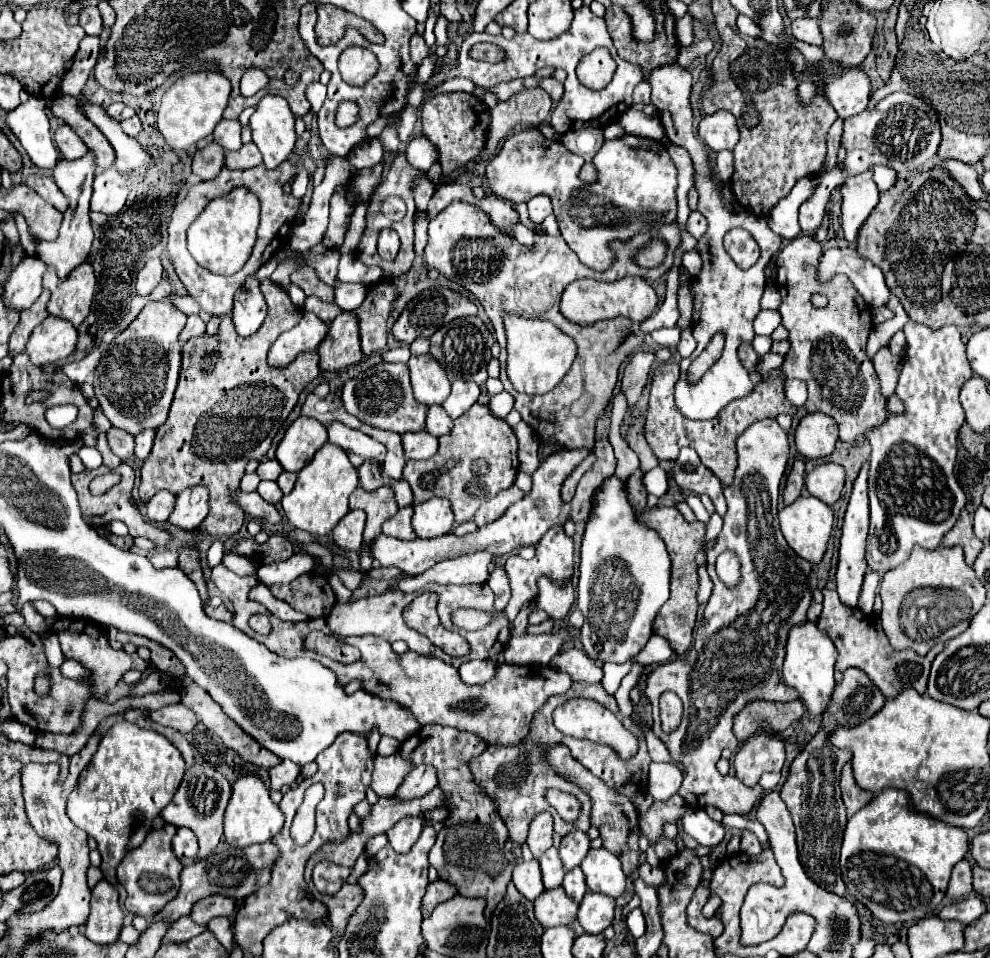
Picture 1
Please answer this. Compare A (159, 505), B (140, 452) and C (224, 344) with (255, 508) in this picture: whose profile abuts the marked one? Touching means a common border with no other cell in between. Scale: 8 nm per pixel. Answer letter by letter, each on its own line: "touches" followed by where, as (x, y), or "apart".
A: apart
B: apart
C: touches (239, 506)

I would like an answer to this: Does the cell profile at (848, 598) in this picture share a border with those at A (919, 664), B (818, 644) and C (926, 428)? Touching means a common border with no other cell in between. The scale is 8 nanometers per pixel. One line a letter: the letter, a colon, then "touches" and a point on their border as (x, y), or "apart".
A: touches (843, 603)
B: apart
C: touches (868, 515)

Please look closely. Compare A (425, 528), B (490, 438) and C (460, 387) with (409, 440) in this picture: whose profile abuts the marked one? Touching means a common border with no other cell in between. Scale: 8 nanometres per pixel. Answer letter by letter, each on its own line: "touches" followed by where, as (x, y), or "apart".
A: apart
B: touches (428, 457)
C: apart

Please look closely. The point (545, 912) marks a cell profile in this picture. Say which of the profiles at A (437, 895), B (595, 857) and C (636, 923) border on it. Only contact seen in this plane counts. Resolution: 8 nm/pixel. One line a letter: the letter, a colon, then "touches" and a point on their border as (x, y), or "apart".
A: apart
B: apart
C: apart

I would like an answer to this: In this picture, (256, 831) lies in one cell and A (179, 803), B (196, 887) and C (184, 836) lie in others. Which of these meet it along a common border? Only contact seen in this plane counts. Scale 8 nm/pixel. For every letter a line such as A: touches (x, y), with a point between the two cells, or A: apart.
A: touches (225, 809)
B: touches (249, 845)
C: apart

